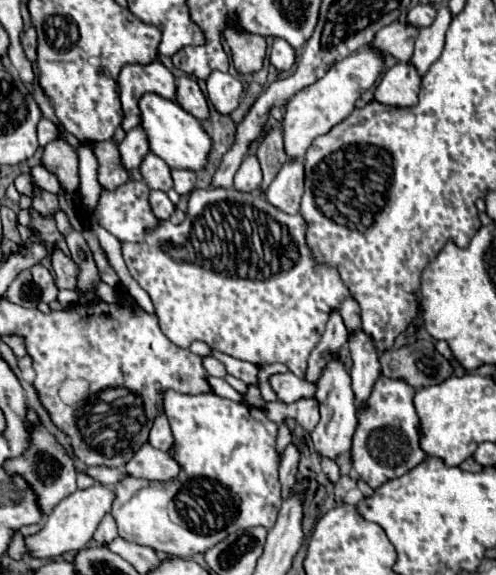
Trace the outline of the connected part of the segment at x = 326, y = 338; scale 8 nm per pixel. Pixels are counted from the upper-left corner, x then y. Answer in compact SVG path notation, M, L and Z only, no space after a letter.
M334 309L330 313L330 319L326 323L326 331L324 331L320 343L316 345L316 349L312 351L312 355L308 359L308 369L304 373L304 379L310 383L316 383L320 377L320 371L326 365L326 361L330 359L330 355L336 349L340 349L346 341L348 341L348 329L344 325L340 309Z

